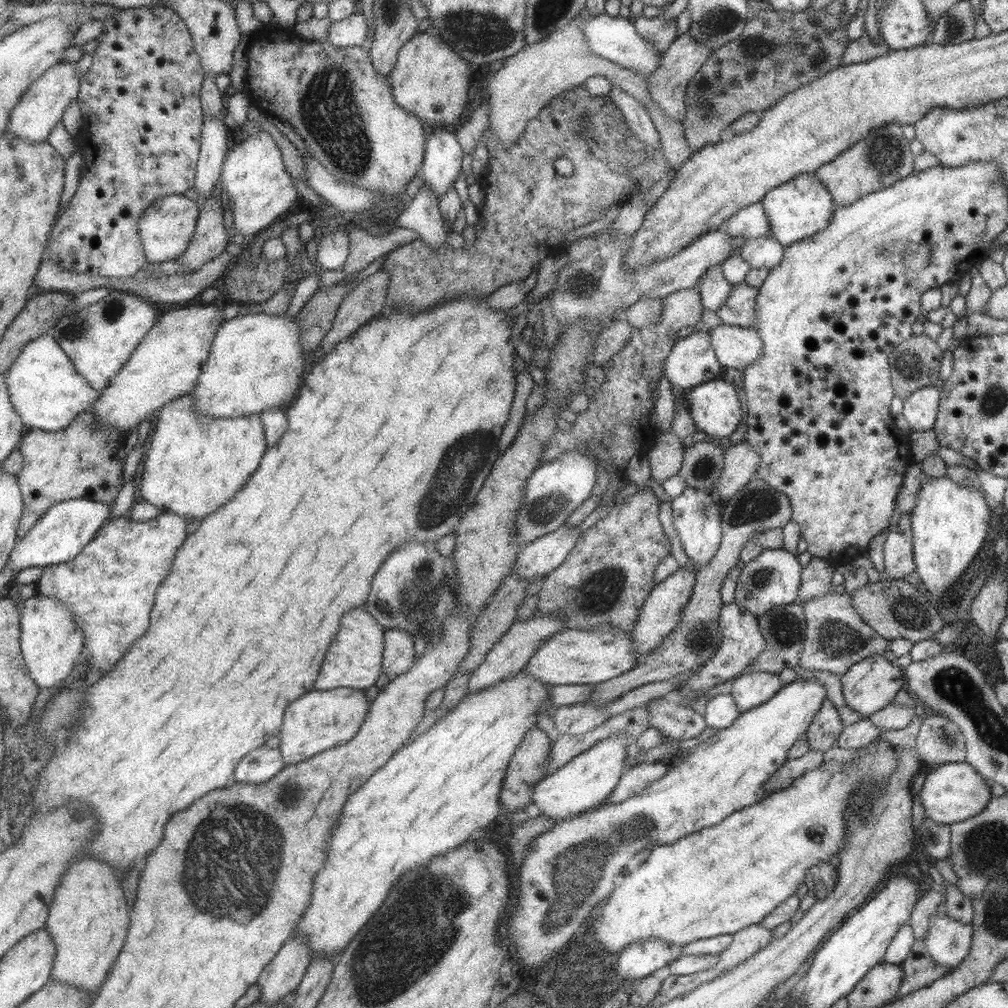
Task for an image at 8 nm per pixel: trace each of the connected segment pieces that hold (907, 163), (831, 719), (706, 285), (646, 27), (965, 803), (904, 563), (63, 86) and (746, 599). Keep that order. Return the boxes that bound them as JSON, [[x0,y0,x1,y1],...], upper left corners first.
[[814,124,915,207],[803,699,843,751],[697,264,734,313],[632,15,677,53],[918,761,992,826],[883,518,915,579],[9,62,82,141],[734,548,801,617]]

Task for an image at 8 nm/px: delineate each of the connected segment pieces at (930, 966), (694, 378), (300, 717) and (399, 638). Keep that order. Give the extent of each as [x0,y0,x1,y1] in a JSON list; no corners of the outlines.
[[893,940,951,999],[661,331,721,392],[280,687,372,765],[384,627,417,680]]

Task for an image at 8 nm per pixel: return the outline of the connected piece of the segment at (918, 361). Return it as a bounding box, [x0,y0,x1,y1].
[887,333,942,400]

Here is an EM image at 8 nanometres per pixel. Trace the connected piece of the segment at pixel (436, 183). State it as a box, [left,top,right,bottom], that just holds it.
[421,128,463,196]

